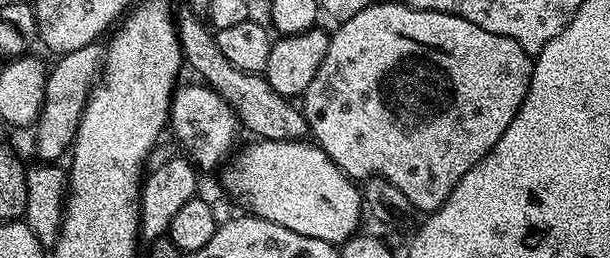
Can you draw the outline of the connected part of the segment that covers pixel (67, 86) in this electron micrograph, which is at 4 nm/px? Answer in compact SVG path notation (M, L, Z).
M95 42L88 46L80 46L80 50L61 53L58 60L46 73L44 86L44 102L33 125L34 152L42 162L58 162L73 149L76 130L80 126L80 118L84 114L86 99L90 97L90 89L95 87L102 71L104 48Z

